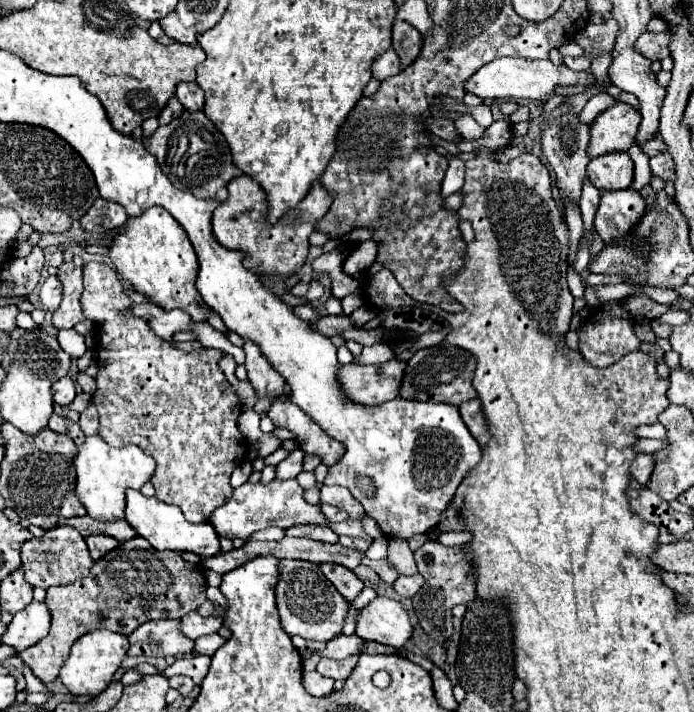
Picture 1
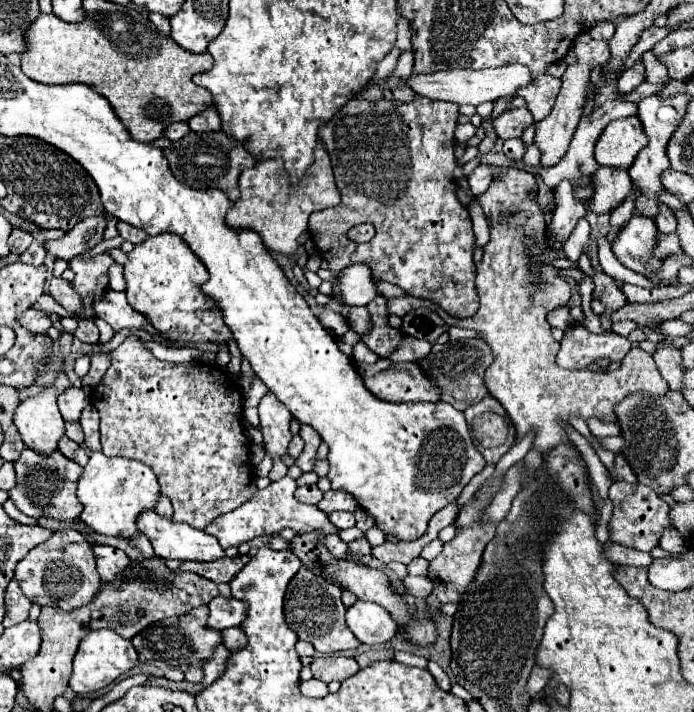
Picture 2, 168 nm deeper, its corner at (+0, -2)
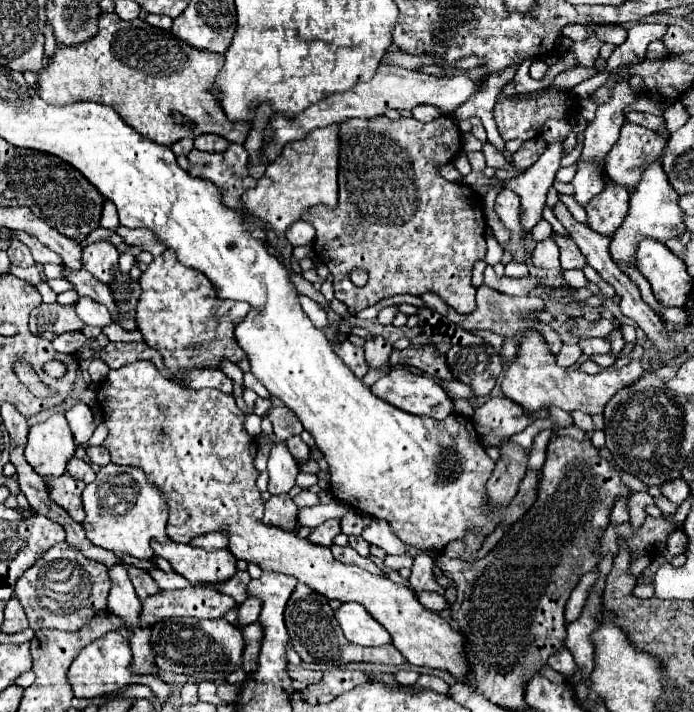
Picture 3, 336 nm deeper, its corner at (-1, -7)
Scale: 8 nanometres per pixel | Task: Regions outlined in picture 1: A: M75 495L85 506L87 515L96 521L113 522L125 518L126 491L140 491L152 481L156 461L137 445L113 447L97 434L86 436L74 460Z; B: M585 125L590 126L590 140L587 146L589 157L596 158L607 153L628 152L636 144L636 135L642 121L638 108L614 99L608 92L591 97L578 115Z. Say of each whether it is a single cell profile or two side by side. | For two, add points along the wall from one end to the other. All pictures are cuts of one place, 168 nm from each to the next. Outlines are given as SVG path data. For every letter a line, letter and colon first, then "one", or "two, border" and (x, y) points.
A: one
B: two, border (616, 100), (609, 108), (603, 110), (590, 125)

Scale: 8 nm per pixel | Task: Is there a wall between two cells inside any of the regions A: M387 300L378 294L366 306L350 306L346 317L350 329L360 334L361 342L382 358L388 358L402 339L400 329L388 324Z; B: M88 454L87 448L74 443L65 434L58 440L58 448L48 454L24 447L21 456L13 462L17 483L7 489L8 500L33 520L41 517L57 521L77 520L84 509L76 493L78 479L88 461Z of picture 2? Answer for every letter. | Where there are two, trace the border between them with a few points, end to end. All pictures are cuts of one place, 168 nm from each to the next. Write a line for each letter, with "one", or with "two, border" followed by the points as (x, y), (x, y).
A: two, border (366, 306), (366, 311), (369, 315), (369, 327), (360, 334)
B: two, border (58, 447), (68, 458), (82, 466)

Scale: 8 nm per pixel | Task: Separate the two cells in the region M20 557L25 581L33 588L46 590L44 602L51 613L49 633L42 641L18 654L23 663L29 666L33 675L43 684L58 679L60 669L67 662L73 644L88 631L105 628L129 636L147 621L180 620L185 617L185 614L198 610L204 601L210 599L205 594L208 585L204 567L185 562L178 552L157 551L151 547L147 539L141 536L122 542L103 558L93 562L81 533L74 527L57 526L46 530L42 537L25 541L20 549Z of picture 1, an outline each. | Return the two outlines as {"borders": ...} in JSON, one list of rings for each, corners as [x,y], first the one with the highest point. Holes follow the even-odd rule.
{"borders":[[[[57,526],[46,530],[42,537],[34,537],[25,541],[20,549],[25,581],[33,588],[64,586],[74,583],[89,575],[94,562],[89,554],[85,538],[70,526]]],[[[137,536],[129,541],[124,541],[116,549],[104,555],[98,561],[94,561],[89,575],[69,585],[50,587],[46,589],[44,602],[51,613],[50,631],[37,644],[32,645],[18,656],[24,664],[27,664],[33,675],[41,683],[51,683],[58,679],[60,669],[69,658],[73,644],[83,637],[88,631],[105,628],[109,631],[129,636],[137,627],[147,621],[164,619],[181,619],[185,614],[198,610],[204,601],[210,599],[205,594],[207,581],[205,580],[204,567],[194,566],[185,562],[178,552],[166,550],[157,551],[144,537]]]]}

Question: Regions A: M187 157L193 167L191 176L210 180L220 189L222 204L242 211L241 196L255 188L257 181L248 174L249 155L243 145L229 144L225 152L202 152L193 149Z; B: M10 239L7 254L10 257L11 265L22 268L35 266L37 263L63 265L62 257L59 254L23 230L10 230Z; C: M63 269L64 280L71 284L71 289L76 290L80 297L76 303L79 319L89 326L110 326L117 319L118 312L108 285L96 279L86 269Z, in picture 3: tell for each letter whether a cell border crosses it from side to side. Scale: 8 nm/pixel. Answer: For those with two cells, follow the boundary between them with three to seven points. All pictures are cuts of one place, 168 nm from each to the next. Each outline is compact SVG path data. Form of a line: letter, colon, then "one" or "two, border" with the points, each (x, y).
A: one
B: two, border (11, 240), (18, 239), (21, 241), (37, 262)
C: two, border (80, 297), (85, 296), (101, 303), (108, 310), (113, 320)

